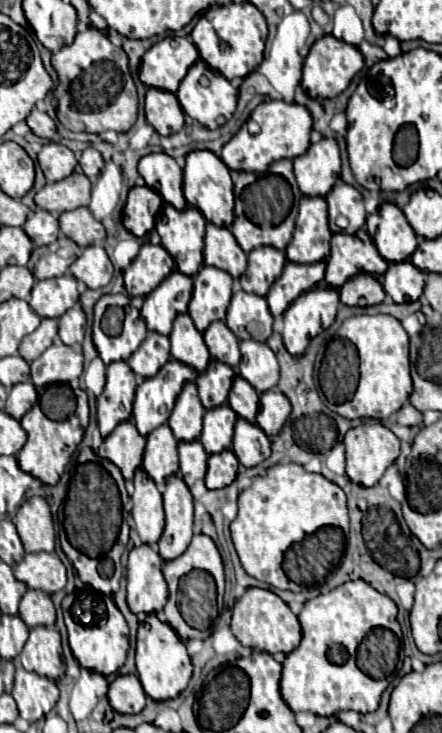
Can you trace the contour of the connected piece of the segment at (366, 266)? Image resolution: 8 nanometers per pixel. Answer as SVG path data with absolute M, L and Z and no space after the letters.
M364 229L356 235L336 233L332 235L330 257L326 259L326 285L330 289L340 289L348 279L368 273L374 277L384 275L388 261L380 257L372 239Z

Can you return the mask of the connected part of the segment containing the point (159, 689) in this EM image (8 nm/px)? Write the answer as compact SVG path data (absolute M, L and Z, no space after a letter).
M146 615L146 619L138 627L138 647L136 647L136 669L138 679L148 697L154 701L176 699L188 685L192 677L192 663L186 653L186 645L178 639L178 635L170 629L170 625L158 621L158 617Z

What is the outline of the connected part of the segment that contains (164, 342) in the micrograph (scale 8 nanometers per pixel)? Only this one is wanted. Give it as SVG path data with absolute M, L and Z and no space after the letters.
M150 331L138 351L128 359L128 365L142 379L150 379L164 367L164 363L168 363L168 359L170 339L166 335L156 335L154 331Z

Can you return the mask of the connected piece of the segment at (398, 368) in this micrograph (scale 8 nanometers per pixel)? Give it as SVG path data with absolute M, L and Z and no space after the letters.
M354 315L338 329L340 337L350 339L360 355L360 383L352 401L344 405L328 403L328 408L346 419L386 419L396 413L412 393L410 359L408 359L408 335L398 319L392 315Z

